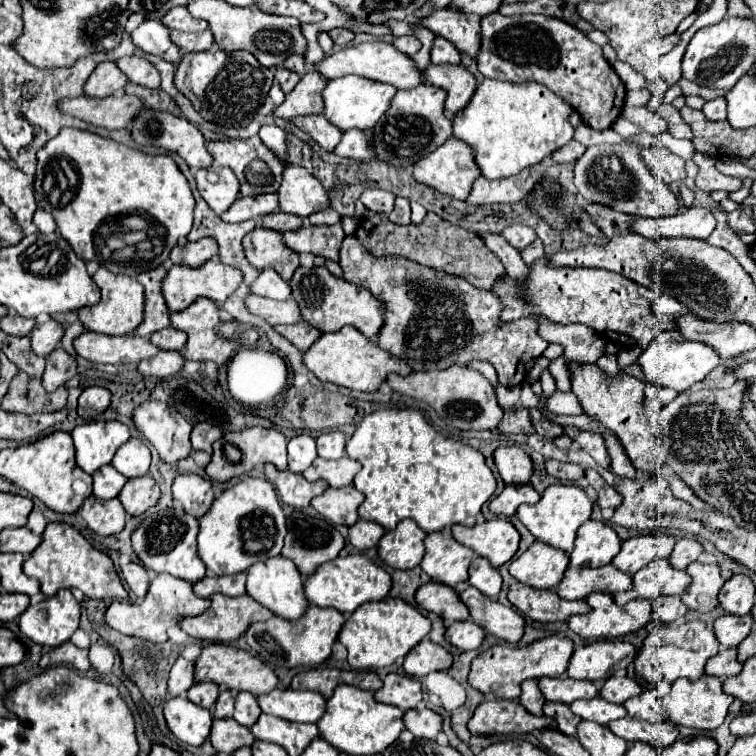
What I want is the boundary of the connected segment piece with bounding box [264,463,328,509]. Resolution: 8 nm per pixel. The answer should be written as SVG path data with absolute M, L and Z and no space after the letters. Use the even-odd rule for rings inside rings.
M264 465L264 475L266 479L278 489L280 499L296 509L308 507L312 497L320 495L326 491L328 483L323 480L318 480L316 483L306 481L302 475L292 473L292 471L278 471L274 465Z

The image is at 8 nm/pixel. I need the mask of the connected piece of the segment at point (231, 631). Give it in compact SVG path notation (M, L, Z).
M220 593L212 595L212 605L210 609L206 609L200 617L186 617L184 621L180 621L180 627L194 639L200 641L214 641L214 643L230 643L236 641L252 623L258 621L268 621L272 617L272 611L262 607L260 603L256 603L252 597L248 595L240 595L240 597L224 597Z

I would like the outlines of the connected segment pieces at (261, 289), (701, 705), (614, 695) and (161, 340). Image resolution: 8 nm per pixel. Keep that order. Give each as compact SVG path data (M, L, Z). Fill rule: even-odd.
M262 269L260 275L254 279L254 283L250 285L250 291L254 295L270 297L276 301L290 299L290 285L274 269Z
M702 675L698 681L684 681L684 679L674 681L672 691L662 701L662 707L674 725L694 727L694 729L716 729L724 723L732 701L734 697L722 691L722 681L718 677Z
M610 677L610 679L606 679L604 687L600 689L602 699L606 699L610 703L620 703L620 705L640 693L642 693L640 683L630 677Z
M172 327L156 331L150 337L150 341L152 341L152 345L156 345L162 351L180 351L180 349L184 349L184 333L180 333L178 329L172 329Z

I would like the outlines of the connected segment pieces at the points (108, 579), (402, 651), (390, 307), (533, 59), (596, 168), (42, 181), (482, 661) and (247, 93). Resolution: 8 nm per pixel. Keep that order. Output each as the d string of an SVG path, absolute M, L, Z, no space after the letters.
M50 523L42 535L40 547L24 561L24 573L40 581L40 591L52 597L58 589L80 589L90 599L126 599L118 573L108 555L94 549L74 527L66 523Z
M386 597L386 599L378 601L378 603L364 603L364 605L360 605L348 617L348 621L346 621L344 629L340 631L338 639L348 649L348 663L350 663L352 669L356 669L356 671L374 671L374 669L392 665L398 657L406 657L408 651L412 647L416 647L428 633L430 633L430 619L426 615L422 615L418 609L414 609L412 605L408 605L402 599Z
M354 235L342 243L340 267L344 269L346 281L366 287L384 303L384 325L376 345L408 361L412 371L446 369L452 363L466 365L472 359L484 359L494 365L500 385L516 387L526 379L526 363L540 357L548 347L548 341L538 335L538 321L534 317L496 325L500 301L490 291L476 289L462 277L428 269L404 257L376 259Z
M492 13L488 17L482 17L482 49L478 57L478 71L484 77L498 81L510 81L510 83L534 81L548 87L552 93L562 97L574 111L578 111L582 121L594 131L606 131L612 127L616 117L622 113L626 97L626 87L616 75L616 71L610 67L610 63L602 57L602 47L588 41L586 35L576 27L544 15L504 17L500 13Z
M596 145L596 147L586 149L582 159L578 159L576 167L574 167L574 185L576 185L578 193L588 203L600 203L600 205L610 207L618 213L626 213L626 215L634 215L634 217L676 215L678 209L680 209L676 195L670 191L670 187L666 183L660 183L658 179L654 179L654 175L642 165L638 155L640 155L640 149L632 147L632 145Z
M62 129L56 137L46 141L38 153L36 153L36 175L34 175L34 189L36 189L36 201L42 209L46 209L56 225L60 235L72 245L72 249L84 259L84 261L100 261L96 249L94 249L94 231L110 217L122 217L122 215L148 215L156 223L160 223L166 229L166 251L160 257L168 257L168 249L178 243L180 237L186 237L192 229L192 211L194 211L194 199L192 191L188 187L186 177L178 171L176 163L168 155L146 155L142 151L130 149L126 145L120 145L112 139L104 139L100 135L94 135L90 131L82 129Z
M550 635L546 639L534 641L532 645L522 647L522 649L508 647L508 645L494 645L472 661L468 683L474 689L482 691L484 695L492 695L496 699L516 699L520 697L520 683L524 679L564 675L572 651L574 651L572 641L568 637L558 637L558 635Z
M224 51L186 53L174 73L176 89L190 99L200 117L222 127L246 127L262 107L272 79L272 71L262 67L256 57L246 51L236 51L232 55Z

